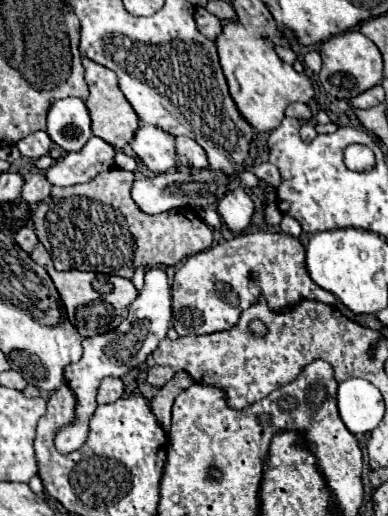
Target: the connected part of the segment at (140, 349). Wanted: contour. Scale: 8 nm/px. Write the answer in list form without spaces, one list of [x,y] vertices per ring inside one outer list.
[[[148,268],[146,270],[146,282],[138,298],[130,304],[128,316],[120,322],[118,328],[98,334],[92,338],[84,338],[84,354],[78,362],[70,364],[64,372],[66,384],[72,388],[76,394],[76,422],[70,424],[68,428],[62,428],[56,432],[56,448],[60,452],[74,452],[78,450],[86,436],[88,436],[88,420],[96,410],[96,392],[100,382],[110,376],[110,378],[122,378],[136,366],[142,366],[146,358],[158,348],[160,340],[166,336],[170,320],[172,320],[172,296],[170,296],[170,286],[164,268]]]

